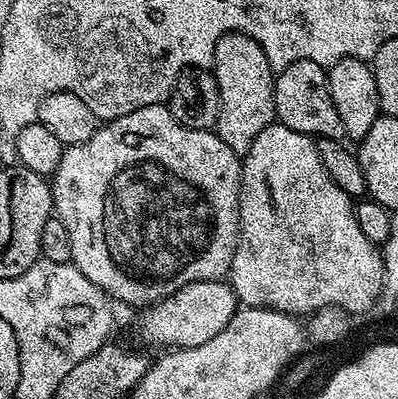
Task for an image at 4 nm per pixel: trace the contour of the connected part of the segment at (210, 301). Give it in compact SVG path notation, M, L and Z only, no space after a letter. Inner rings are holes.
M222 279L197 281L180 287L180 291L141 310L143 339L162 346L162 349L186 348L208 343L209 339L218 335L228 325L226 317L232 319L230 309L236 312L240 307L238 296L234 294L230 297L233 292L234 288Z

